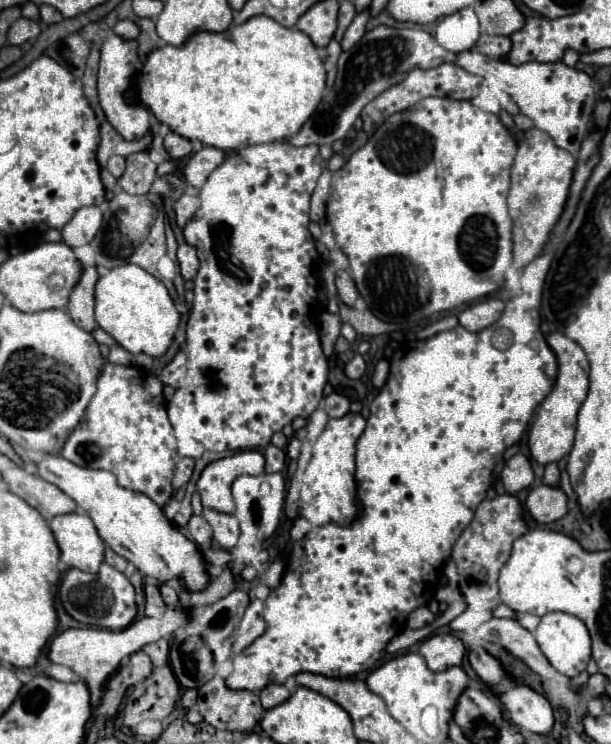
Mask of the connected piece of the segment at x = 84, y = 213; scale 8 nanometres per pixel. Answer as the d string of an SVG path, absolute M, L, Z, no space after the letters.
M82 207L64 225L62 239L70 247L80 247L80 245L92 243L100 225L102 225L102 211L98 207Z

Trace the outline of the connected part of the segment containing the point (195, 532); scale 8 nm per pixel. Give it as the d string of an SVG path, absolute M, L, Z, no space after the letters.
M192 515L192 519L188 521L188 531L192 535L192 539L202 545L202 547L208 547L210 541L212 541L212 529L208 525L208 521L204 521L204 517L200 515Z

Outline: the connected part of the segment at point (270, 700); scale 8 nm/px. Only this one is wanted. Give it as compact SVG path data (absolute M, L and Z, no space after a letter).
M272 683L260 691L260 701L262 701L264 709L272 709L272 707L284 703L288 697L290 697L290 691L284 685L276 685L276 683Z

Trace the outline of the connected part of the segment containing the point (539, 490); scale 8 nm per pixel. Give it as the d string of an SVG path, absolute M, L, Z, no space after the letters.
M538 485L526 499L526 509L536 523L552 523L568 513L568 497L560 485Z

